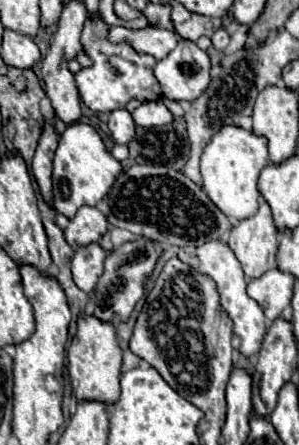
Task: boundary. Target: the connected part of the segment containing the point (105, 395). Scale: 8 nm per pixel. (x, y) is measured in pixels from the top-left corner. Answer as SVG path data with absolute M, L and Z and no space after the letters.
M79 317L77 335L67 349L67 373L71 393L77 397L77 401L99 401L105 405L117 403L121 397L121 349L113 323L101 323L95 317Z

